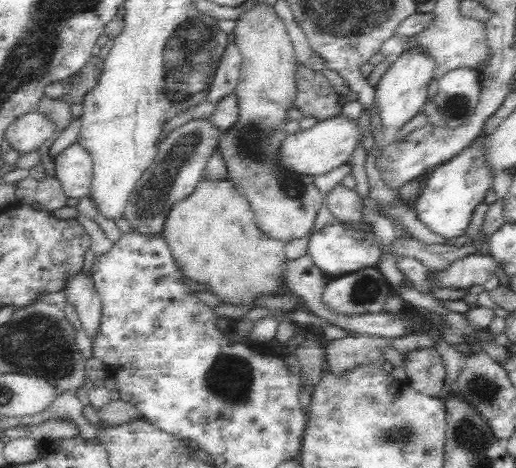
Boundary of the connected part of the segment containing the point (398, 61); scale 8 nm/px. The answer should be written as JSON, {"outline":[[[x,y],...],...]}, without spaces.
{"outline":[[[405,49],[398,57],[391,59],[391,67],[374,87],[374,101],[379,117],[385,127],[401,127],[416,113],[422,111],[427,101],[427,88],[435,77],[435,62],[420,49]]]}

